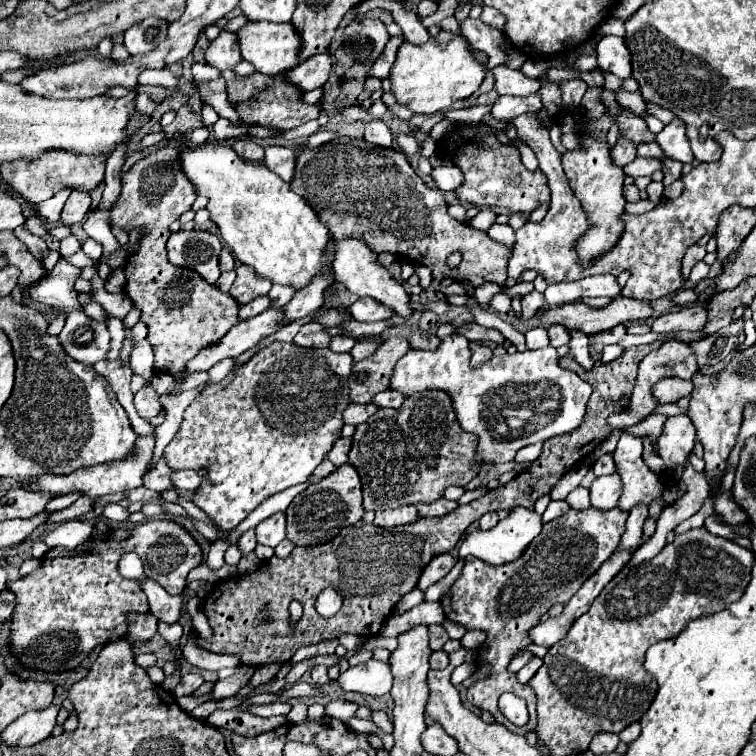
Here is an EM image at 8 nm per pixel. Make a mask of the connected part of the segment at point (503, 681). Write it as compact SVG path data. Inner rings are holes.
M614 507L614 509L608 509L608 511L600 511L600 509L584 509L584 511L576 511L576 509L570 509L568 513L564 513L562 517L556 517L554 521L550 523L544 523L542 527L542 533L526 547L524 555L512 563L504 563L500 567L492 567L472 555L468 555L466 559L466 565L462 569L462 575L456 579L456 583L452 585L452 589L448 591L448 595L444 595L444 599L440 599L442 603L442 609L446 613L446 617L450 621L456 621L460 625L464 625L466 629L482 629L488 633L488 653L484 655L478 655L478 663L490 663L492 665L492 675L480 683L474 683L470 689L468 689L468 701L472 705L476 705L478 709L486 709L490 711L498 723L506 725L512 733L516 735L526 735L528 731L532 731L536 727L536 695L534 691L528 687L528 685L520 685L518 679L514 677L514 673L508 673L506 667L512 659L512 655L526 647L530 643L528 639L528 629L532 629L538 619L556 603L568 603L568 599L582 587L582 583L594 575L594 571L612 555L612 551L616 549L622 533L626 531L626 519L628 519L628 513L624 513L622 509ZM504 691L512 691L514 695L522 697L526 703L528 703L528 713L530 713L530 721L522 727L510 723L498 709L498 697L504 693Z

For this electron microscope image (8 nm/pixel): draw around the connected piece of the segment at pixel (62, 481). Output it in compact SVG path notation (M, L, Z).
M139 435L136 441L136 455L128 457L124 461L114 461L106 465L96 465L96 467L82 467L80 471L72 475L40 475L40 479L32 479L24 489L28 491L48 491L48 495L58 497L58 495L68 495L68 493L78 493L80 497L100 497L108 493L120 493L132 487L140 487L142 479L146 475L148 461L152 459L152 449L155 447L154 435Z

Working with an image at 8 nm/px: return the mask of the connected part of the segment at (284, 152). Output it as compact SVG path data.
M266 147L266 157L264 157L266 167L282 177L284 181L290 181L294 175L294 163L296 163L296 153L288 147Z

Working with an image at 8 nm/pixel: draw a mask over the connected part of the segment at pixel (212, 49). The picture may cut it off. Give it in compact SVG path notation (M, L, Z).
M220 31L220 35L212 41L212 45L206 51L206 63L218 67L220 71L234 69L242 61L240 47L236 43L236 33L232 31Z

